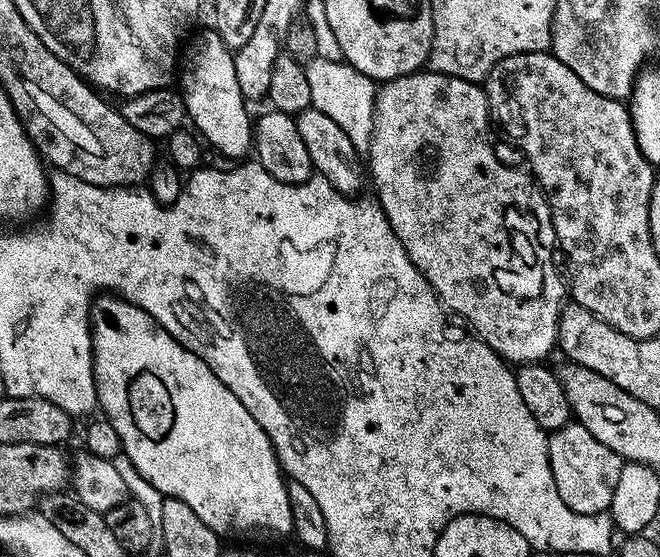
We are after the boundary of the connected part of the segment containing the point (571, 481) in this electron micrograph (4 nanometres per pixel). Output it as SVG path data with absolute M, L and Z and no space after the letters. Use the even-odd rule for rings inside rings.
M579 422L551 433L548 446L551 477L558 486L562 502L566 502L570 510L583 516L611 513L614 490L618 490L618 478L625 461L614 454L614 450L602 446L602 442L598 442L598 438L594 438L594 434L590 434L590 430L586 430L586 426Z

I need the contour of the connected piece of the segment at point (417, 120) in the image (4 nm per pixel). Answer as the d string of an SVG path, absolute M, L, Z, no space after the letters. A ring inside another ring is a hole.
M421 70L412 76L389 80L379 89L376 97L376 130L372 133L370 145L372 180L376 183L377 194L375 193L375 195L378 197L380 207L384 210L384 217L390 222L390 226L395 230L404 249L408 251L408 257L428 279L428 284L440 297L445 309L449 313L457 312L458 315L465 316L473 328L471 331L484 343L489 344L501 360L512 366L536 366L547 361L544 359L552 351L554 353L557 351L562 311L560 303L563 302L564 296L566 300L565 281L563 284L559 274L556 273L555 266L548 264L548 252L544 249L555 249L558 244L552 222L552 207L548 204L548 198L545 196L539 180L536 179L535 173L531 170L523 172L522 169L515 168L511 158L495 144L492 127L494 127L494 121L488 94L481 85L471 84L462 78L454 78L444 72L431 70ZM460 144L484 144L484 148L460 148ZM484 152L488 152L488 156L492 156L492 171L489 174L484 170Z

